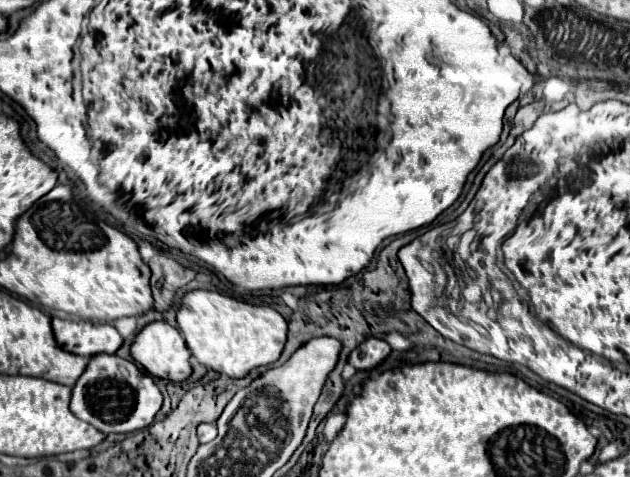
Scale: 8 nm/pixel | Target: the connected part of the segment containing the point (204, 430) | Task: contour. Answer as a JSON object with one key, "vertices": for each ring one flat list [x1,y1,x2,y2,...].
{"vertices":[[200,424,198,426,198,438,200,438,200,444,212,442,212,438,216,438,216,426,214,424]]}

